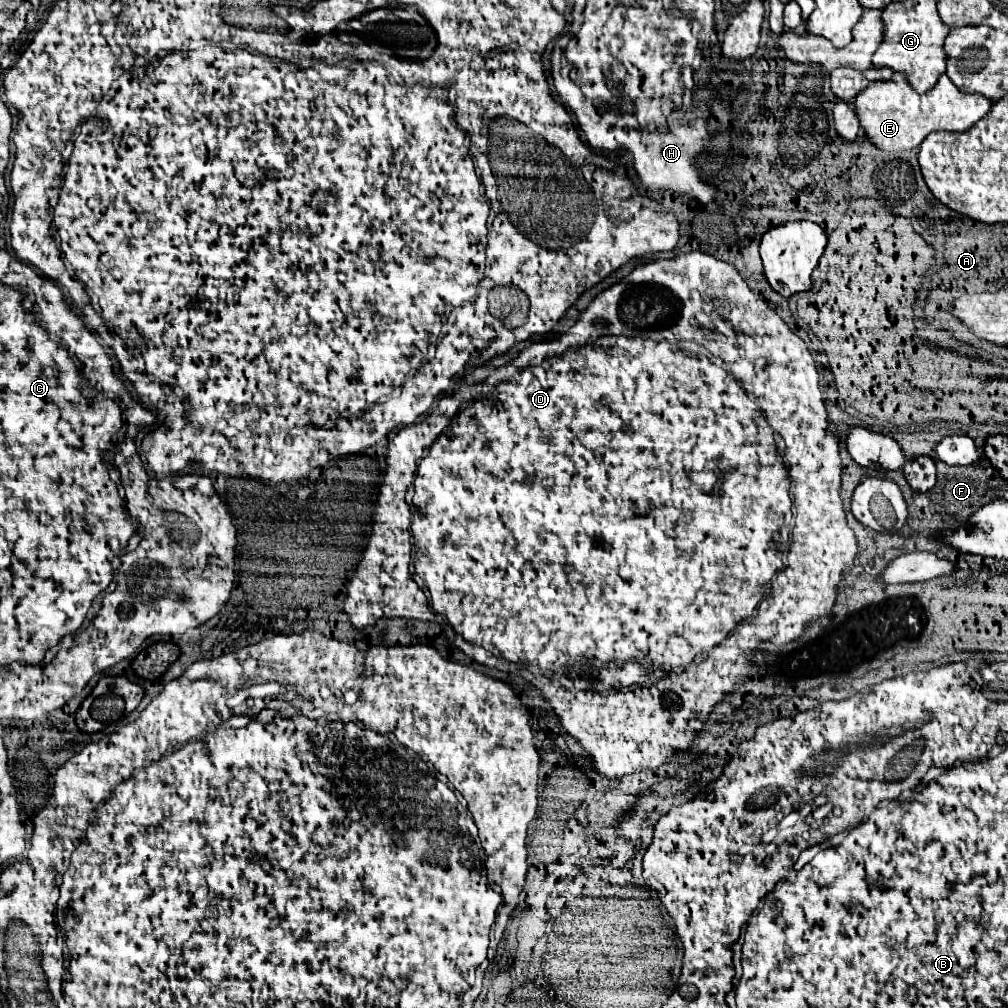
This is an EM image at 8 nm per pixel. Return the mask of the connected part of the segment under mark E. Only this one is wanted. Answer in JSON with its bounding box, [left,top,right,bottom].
[853,75,991,153]

